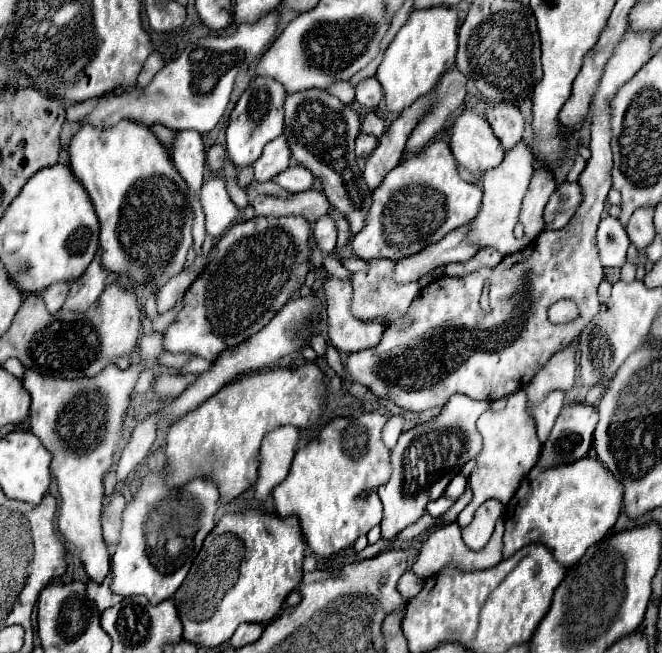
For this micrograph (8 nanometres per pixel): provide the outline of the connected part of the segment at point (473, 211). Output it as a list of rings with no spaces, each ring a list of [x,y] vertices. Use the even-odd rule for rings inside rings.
[[[433,141],[433,143],[425,145],[419,153],[405,157],[383,179],[383,183],[373,191],[373,203],[371,203],[371,209],[365,217],[365,227],[351,241],[353,255],[363,259],[363,261],[371,261],[371,259],[399,261],[399,259],[405,259],[409,255],[415,255],[421,249],[425,249],[427,245],[433,245],[439,239],[443,239],[449,231],[473,221],[479,213],[479,207],[481,207],[481,195],[483,195],[481,185],[465,183],[459,177],[455,159],[449,151],[449,145],[445,141]]]

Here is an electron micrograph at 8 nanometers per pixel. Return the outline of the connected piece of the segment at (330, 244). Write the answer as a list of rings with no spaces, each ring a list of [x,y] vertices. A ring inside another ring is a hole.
[[[323,215],[321,219],[317,219],[317,223],[313,227],[311,243],[321,253],[329,253],[329,251],[335,249],[335,241],[337,241],[337,229],[333,227],[333,219],[329,219],[327,215]]]

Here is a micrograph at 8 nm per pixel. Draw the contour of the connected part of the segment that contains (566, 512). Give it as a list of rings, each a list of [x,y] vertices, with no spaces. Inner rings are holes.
[[[583,457],[551,469],[535,465],[507,503],[503,557],[511,557],[529,543],[543,543],[563,567],[571,567],[585,555],[587,547],[601,541],[615,525],[621,503],[621,485],[595,459]]]

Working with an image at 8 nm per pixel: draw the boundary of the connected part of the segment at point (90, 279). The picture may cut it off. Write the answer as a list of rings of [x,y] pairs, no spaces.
[[[97,251],[91,265],[87,267],[87,271],[77,279],[77,283],[73,283],[73,291],[69,291],[69,299],[65,301],[63,307],[75,309],[75,311],[85,311],[103,293],[107,275],[109,275],[109,271],[101,265],[101,253]]]

